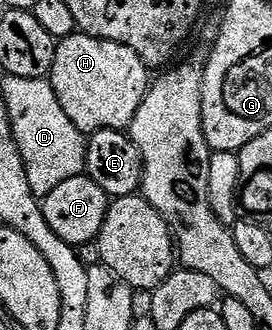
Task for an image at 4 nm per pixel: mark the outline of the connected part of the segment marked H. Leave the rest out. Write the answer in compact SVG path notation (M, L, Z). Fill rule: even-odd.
M78 32L57 42L55 64L48 79L55 88L55 96L59 96L59 104L63 104L63 112L71 116L71 124L75 124L75 128L88 136L96 130L125 130L131 125L135 112L139 112L139 104L143 104L151 85L149 74L150 67L146 66L144 60L131 48Z

